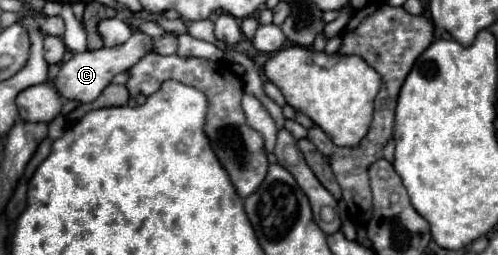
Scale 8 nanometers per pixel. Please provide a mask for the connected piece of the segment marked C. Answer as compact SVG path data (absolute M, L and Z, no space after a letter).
M134 30L132 36L122 44L122 46L112 46L112 48L100 48L100 50L88 50L88 52L80 52L74 54L74 58L70 58L62 70L58 72L54 86L58 90L58 94L66 100L80 100L84 102L92 102L100 96L100 92L110 84L110 80L120 74L130 70L136 62L140 62L146 54L152 52L152 38L148 34L144 34L142 30Z

